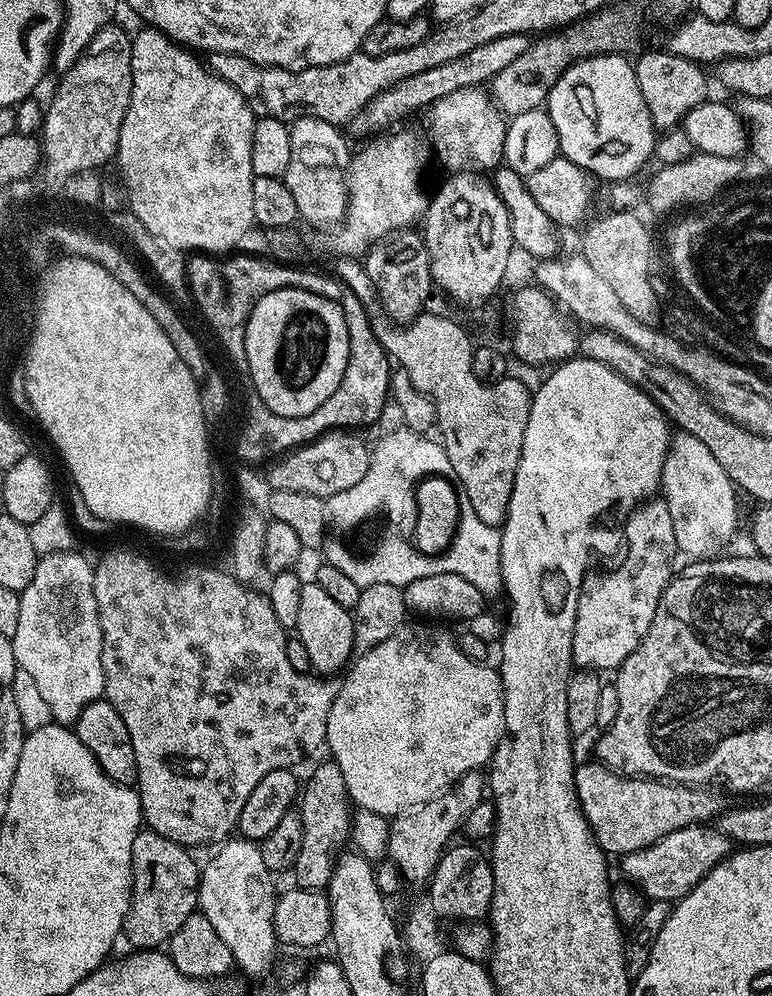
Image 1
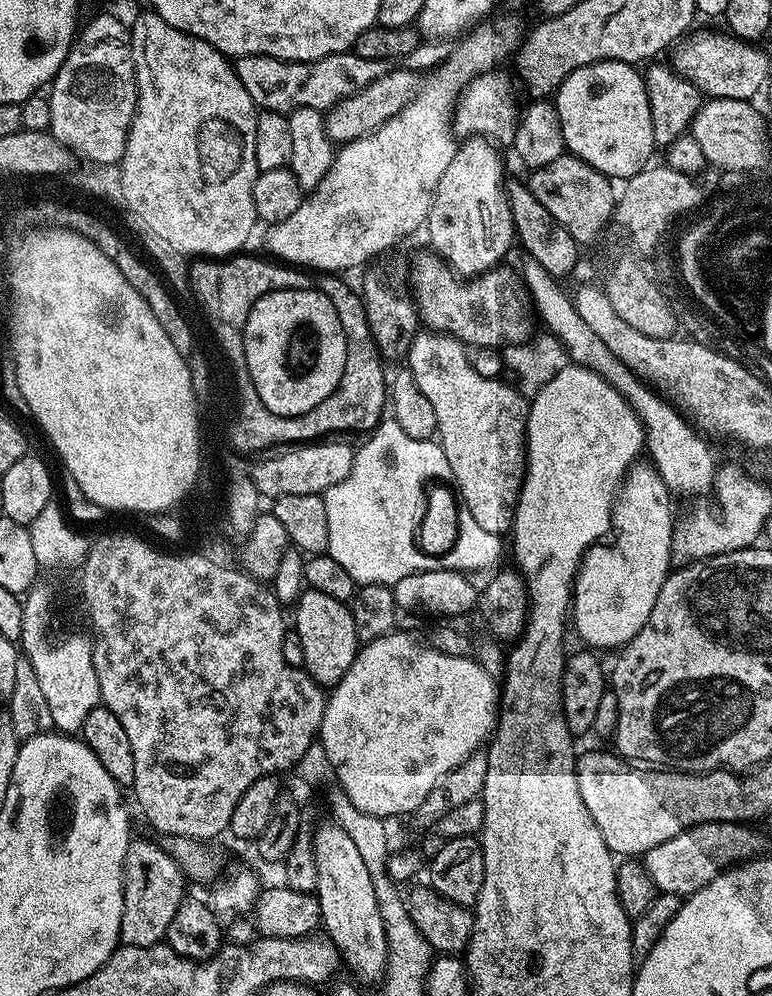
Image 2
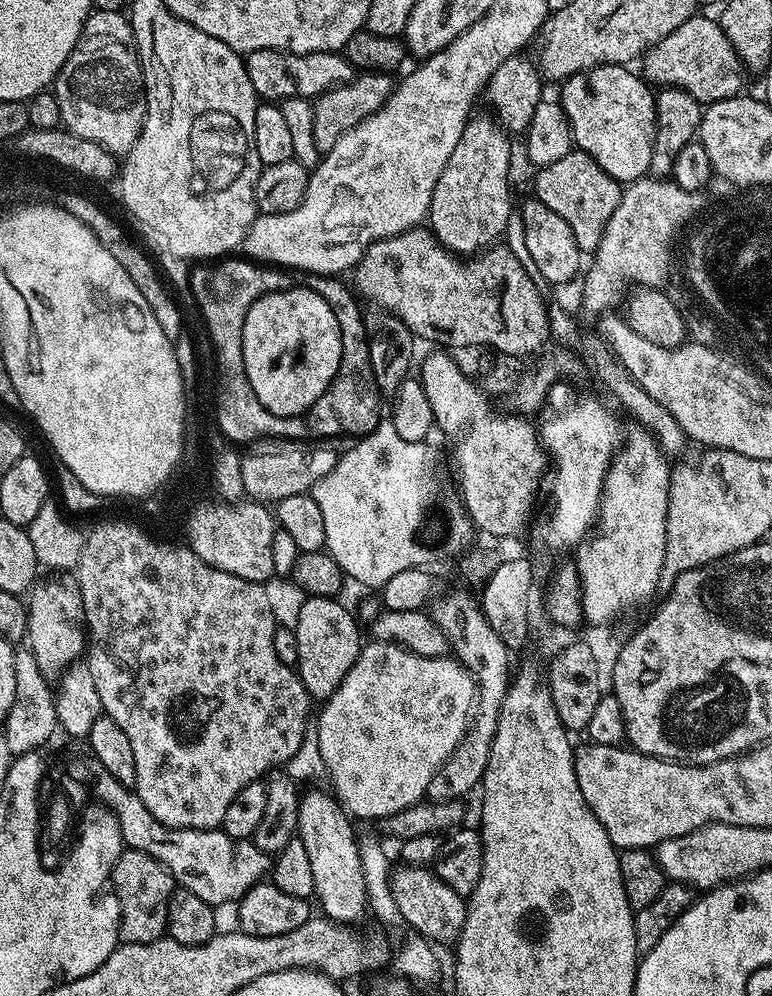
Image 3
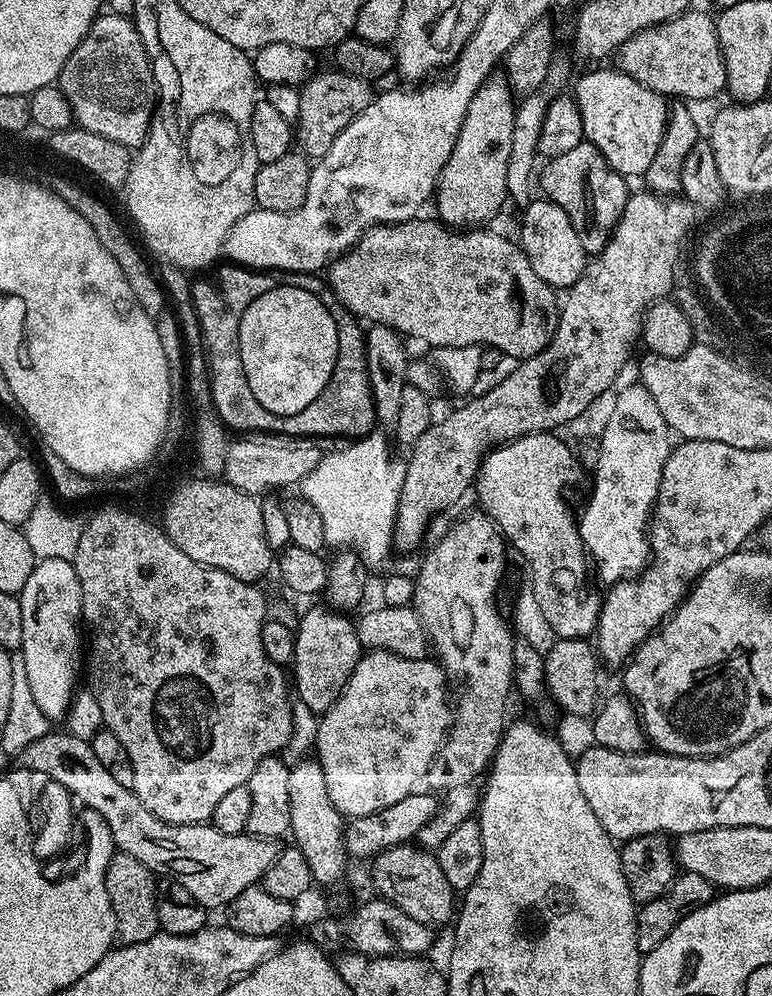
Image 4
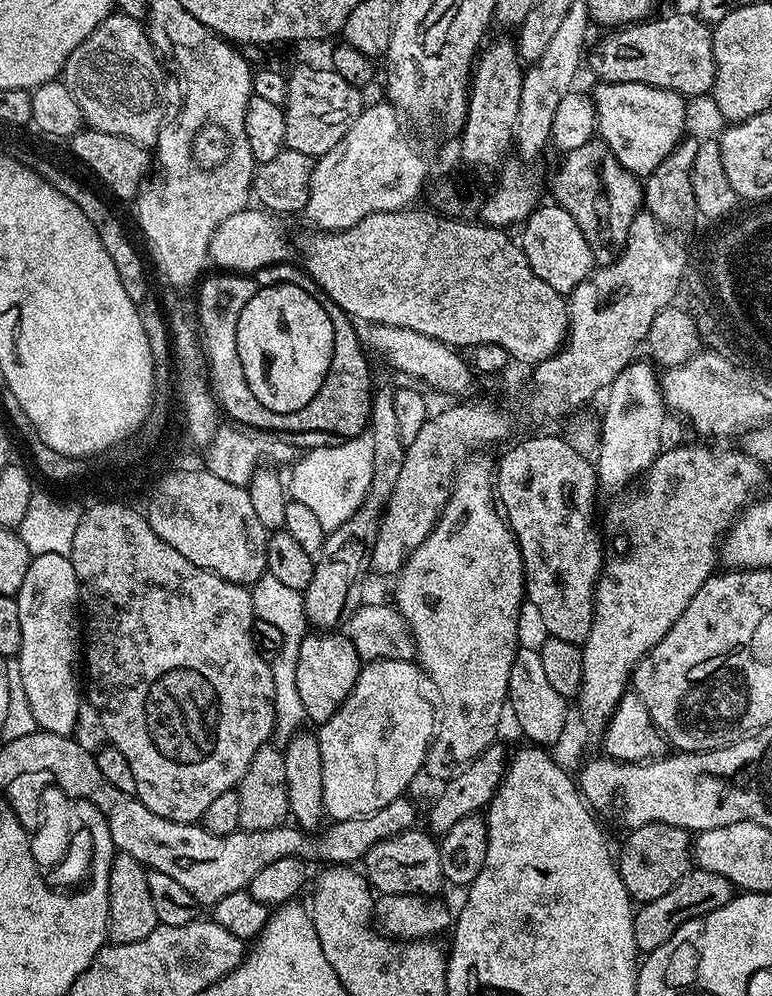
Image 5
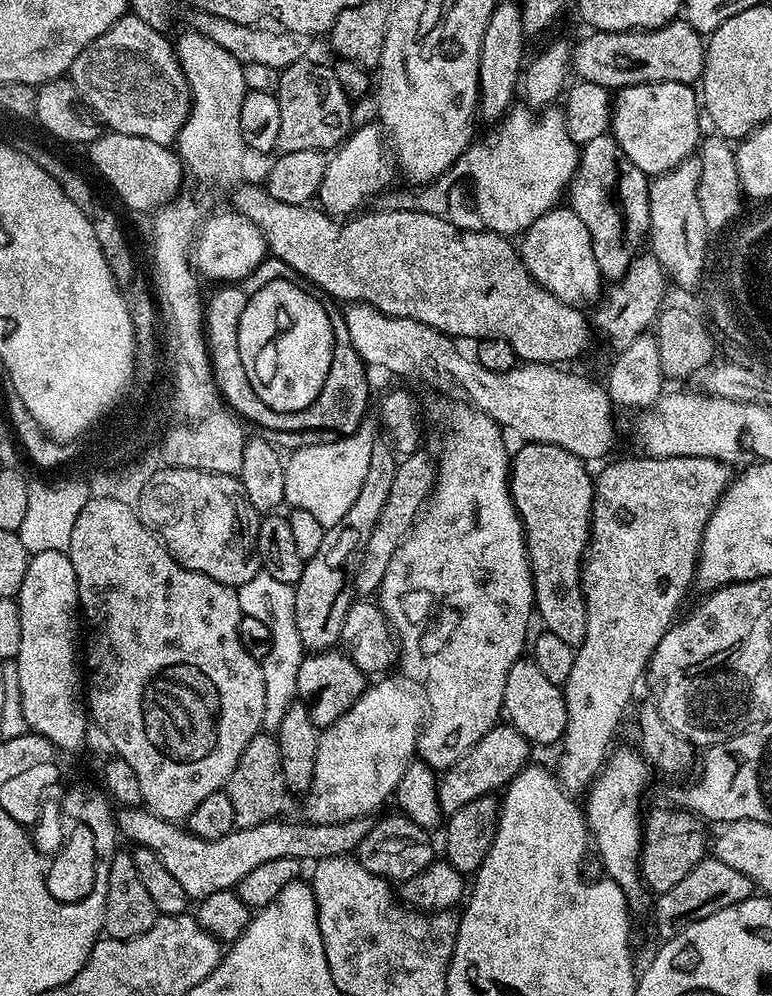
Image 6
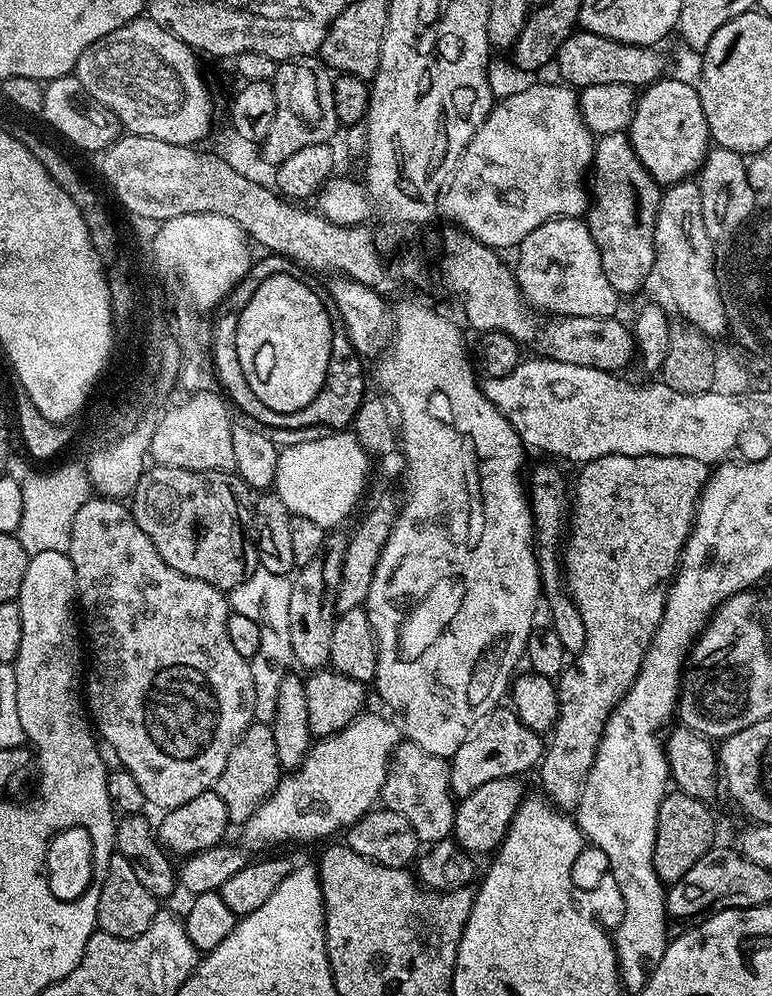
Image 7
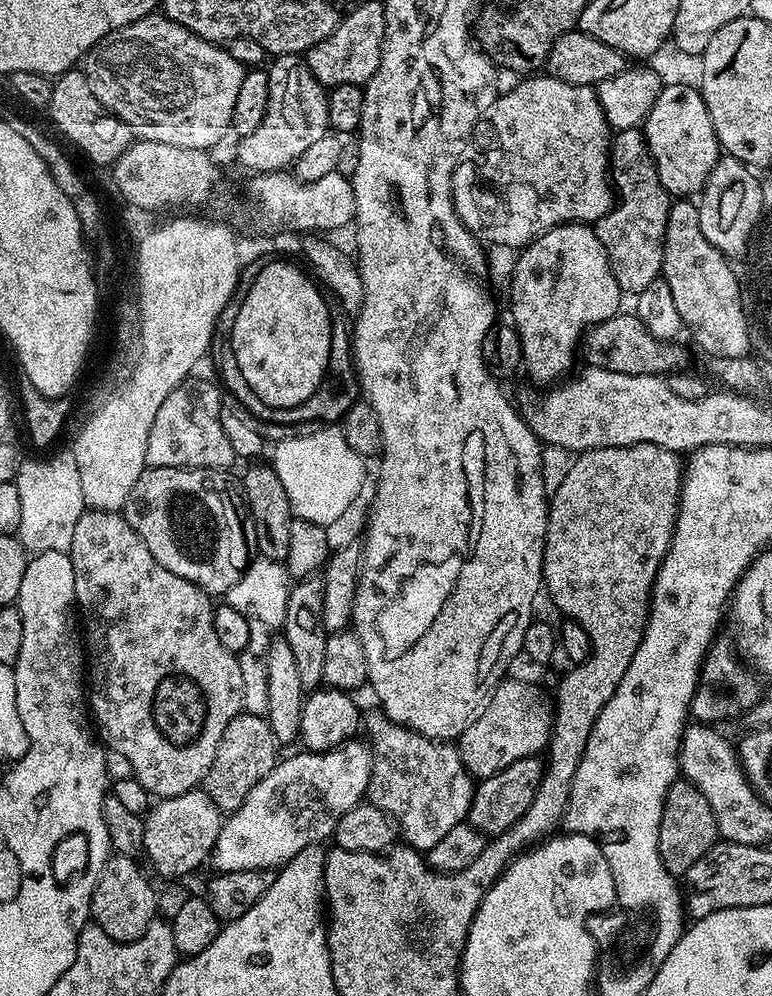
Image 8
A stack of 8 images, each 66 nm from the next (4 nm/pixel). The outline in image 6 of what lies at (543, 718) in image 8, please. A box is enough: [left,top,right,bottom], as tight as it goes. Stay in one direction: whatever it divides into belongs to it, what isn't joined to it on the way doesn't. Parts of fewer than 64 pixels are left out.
[436,722,529,813]

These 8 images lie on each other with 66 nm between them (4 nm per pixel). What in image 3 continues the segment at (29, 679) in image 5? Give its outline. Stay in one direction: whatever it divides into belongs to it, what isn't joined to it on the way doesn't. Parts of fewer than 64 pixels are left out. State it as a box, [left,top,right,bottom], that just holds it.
[26,574,86,674]

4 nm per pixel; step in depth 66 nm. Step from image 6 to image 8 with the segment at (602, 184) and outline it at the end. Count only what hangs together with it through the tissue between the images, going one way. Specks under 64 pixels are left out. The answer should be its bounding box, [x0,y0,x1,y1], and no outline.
[594,127,672,293]

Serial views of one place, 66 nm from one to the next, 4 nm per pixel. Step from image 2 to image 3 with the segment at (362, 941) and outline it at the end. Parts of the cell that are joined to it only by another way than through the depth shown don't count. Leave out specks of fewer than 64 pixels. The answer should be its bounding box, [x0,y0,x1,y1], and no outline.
[298,786,369,925]

